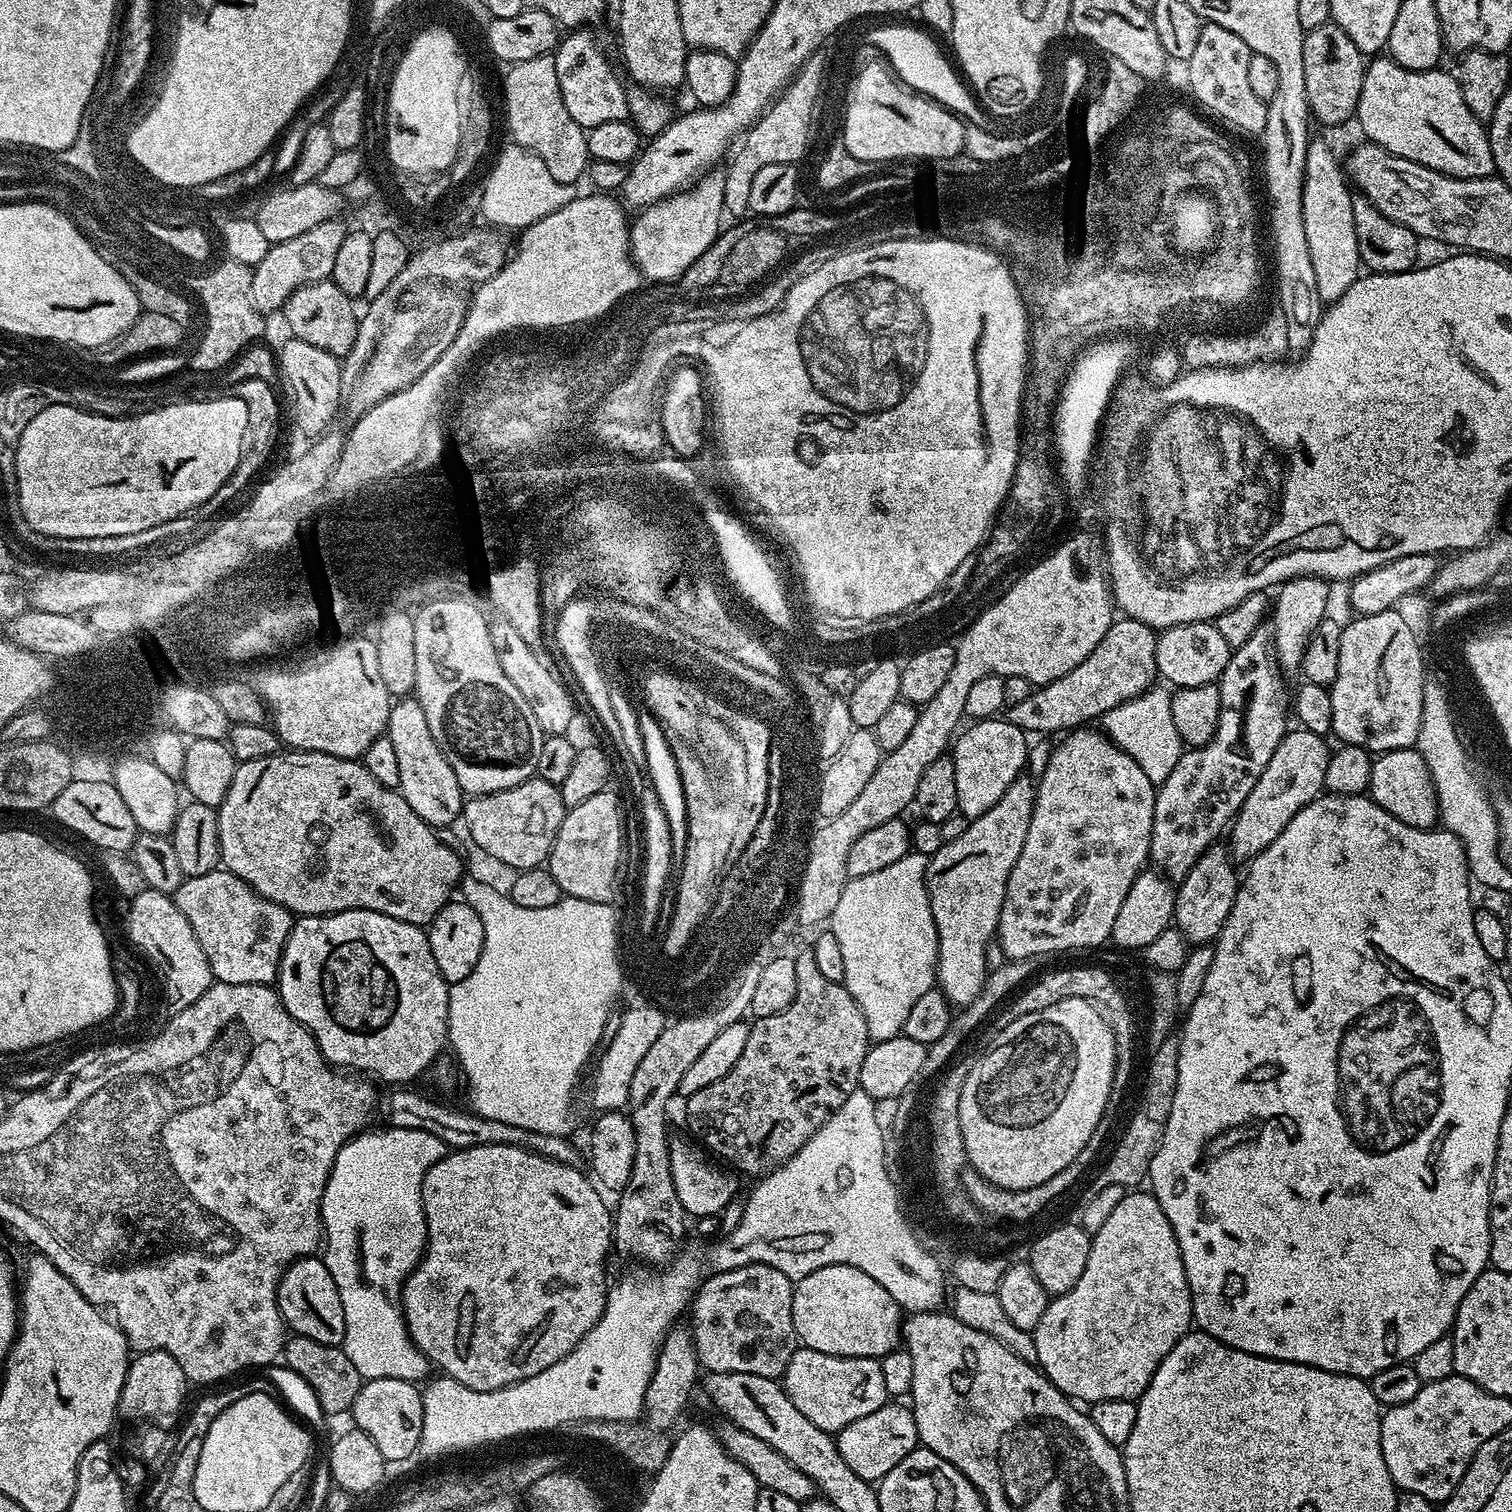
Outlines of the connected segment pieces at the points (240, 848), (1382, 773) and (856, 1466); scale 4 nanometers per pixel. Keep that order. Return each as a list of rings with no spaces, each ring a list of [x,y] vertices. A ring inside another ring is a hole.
[[[281,750],[275,752],[273,756],[241,760],[234,770],[230,790],[226,790],[226,798],[216,809],[216,817],[220,835],[220,864],[227,871],[233,872],[235,876],[246,881],[258,894],[262,894],[267,900],[278,902],[297,917],[329,916],[331,912],[361,908],[381,912],[390,918],[398,918],[402,922],[427,926],[432,923],[438,910],[442,910],[442,906],[446,906],[453,899],[465,875],[463,874],[464,864],[460,861],[459,854],[435,836],[437,833],[434,828],[410,808],[410,803],[406,802],[406,798],[397,789],[384,788],[382,782],[378,782],[378,778],[374,778],[374,774],[370,774],[370,770],[366,770],[366,766],[359,759],[347,760],[338,758],[334,754],[321,752]]]
[[[1415,747],[1379,753],[1372,762],[1367,795],[1375,804],[1382,806],[1382,810],[1394,814],[1398,822],[1406,822],[1406,826],[1428,830],[1437,823],[1434,782],[1422,754]]]
[[[889,1402],[874,1410],[874,1414],[866,1414],[866,1418],[858,1418],[858,1422],[850,1422],[842,1431],[835,1433],[836,1448],[855,1474],[869,1482],[879,1482],[883,1476],[890,1474],[906,1454],[910,1454],[920,1444],[918,1426],[912,1417],[911,1407],[904,1408],[900,1402]]]

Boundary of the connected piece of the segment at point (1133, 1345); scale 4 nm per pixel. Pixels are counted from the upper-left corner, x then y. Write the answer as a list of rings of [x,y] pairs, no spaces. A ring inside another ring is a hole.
[[[1132,1190],[1129,1191],[1122,1198],[1118,1206],[1111,1211],[1110,1218],[1103,1223],[1102,1228],[1092,1236],[1090,1254],[1086,1258],[1086,1270],[1082,1270],[1082,1278],[1078,1278],[1078,1282],[1074,1282],[1074,1286],[1070,1290],[1066,1290],[1066,1294],[1053,1296],[1049,1299],[1048,1305],[1046,1306],[1046,1314],[1042,1314],[1038,1326],[1031,1334],[1032,1341],[1034,1342],[1034,1350],[1038,1350],[1036,1364],[1040,1371],[1043,1372],[1044,1377],[1047,1378],[1062,1395],[1076,1402],[1085,1400],[1085,1405],[1091,1406],[1098,1402],[1113,1400],[1114,1398],[1136,1400],[1141,1396],[1146,1390],[1146,1386],[1150,1386],[1150,1378],[1154,1378],[1154,1370],[1158,1370],[1162,1358],[1166,1358],[1166,1354],[1170,1354],[1170,1350],[1174,1350],[1174,1346],[1190,1331],[1193,1324],[1192,1291],[1186,1282],[1186,1270],[1182,1266],[1182,1254],[1178,1250],[1178,1238],[1174,1238],[1174,1230],[1166,1218],[1162,1206],[1156,1201],[1151,1191]]]

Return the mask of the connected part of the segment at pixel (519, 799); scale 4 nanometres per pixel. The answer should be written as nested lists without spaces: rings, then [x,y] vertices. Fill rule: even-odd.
[[[533,778],[514,786],[510,790],[502,790],[485,796],[474,796],[463,801],[462,823],[468,836],[488,856],[493,856],[500,864],[511,870],[541,867],[552,853],[554,838],[564,821],[566,809],[562,802],[562,794],[557,785],[539,778]]]

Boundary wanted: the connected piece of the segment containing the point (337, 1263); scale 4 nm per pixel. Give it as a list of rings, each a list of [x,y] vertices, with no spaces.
[[[379,1127],[353,1136],[345,1142],[342,1150],[338,1150],[338,1158],[322,1194],[322,1259],[338,1286],[338,1298],[342,1298],[342,1310],[346,1314],[342,1347],[346,1358],[354,1362],[354,1370],[358,1370],[364,1380],[398,1378],[424,1382],[430,1376],[430,1362],[410,1338],[408,1324],[404,1321],[402,1293],[405,1280],[420,1263],[428,1243],[422,1182],[426,1178],[426,1170],[446,1155],[446,1145],[442,1138],[422,1130],[402,1132]]]

